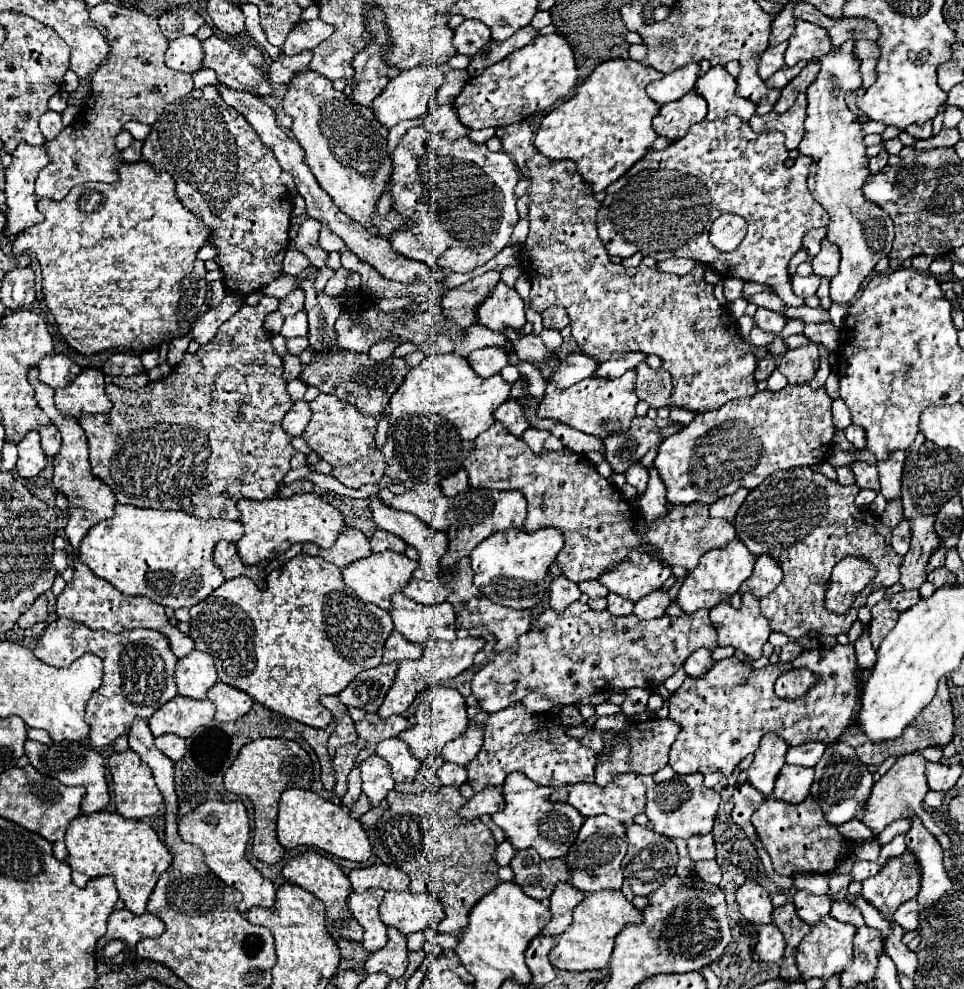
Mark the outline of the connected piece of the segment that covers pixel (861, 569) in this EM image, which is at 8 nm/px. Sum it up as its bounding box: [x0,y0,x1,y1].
[824,555,876,615]

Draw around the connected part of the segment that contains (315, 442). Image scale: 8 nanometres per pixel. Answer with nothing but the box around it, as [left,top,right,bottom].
[302,393,386,489]

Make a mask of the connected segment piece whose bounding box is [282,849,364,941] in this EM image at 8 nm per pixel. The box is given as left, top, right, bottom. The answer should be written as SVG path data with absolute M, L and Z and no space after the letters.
M308 849L308 851L302 851L302 853L298 853L296 857L292 857L292 859L284 865L282 875L284 875L286 881L290 881L290 883L294 883L294 885L300 885L302 889L314 893L318 899L324 901L324 905L326 905L326 927L328 927L328 931L330 931L330 935L332 935L334 941L340 941L340 939L362 941L364 929L362 929L360 923L356 923L356 921L350 917L350 913L348 913L348 909L346 909L346 897L348 897L348 893L352 891L352 889L350 889L350 881L348 881L348 877L344 875L344 871L342 871L332 859L328 859L326 855L322 855L322 853L318 853L318 851Z

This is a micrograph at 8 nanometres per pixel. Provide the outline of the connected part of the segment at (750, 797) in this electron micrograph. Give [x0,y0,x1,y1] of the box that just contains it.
[732,783,766,843]

